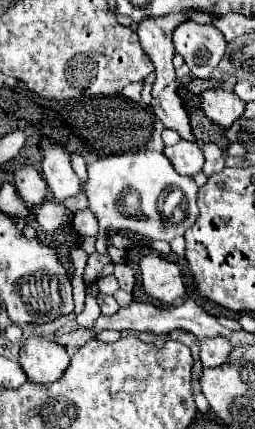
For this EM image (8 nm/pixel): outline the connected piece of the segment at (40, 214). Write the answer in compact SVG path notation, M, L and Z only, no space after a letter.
M47 200L41 206L31 208L31 214L35 218L35 222L41 226L41 230L45 232L55 232L59 226L63 224L71 224L73 212L61 204L57 204L55 200Z

